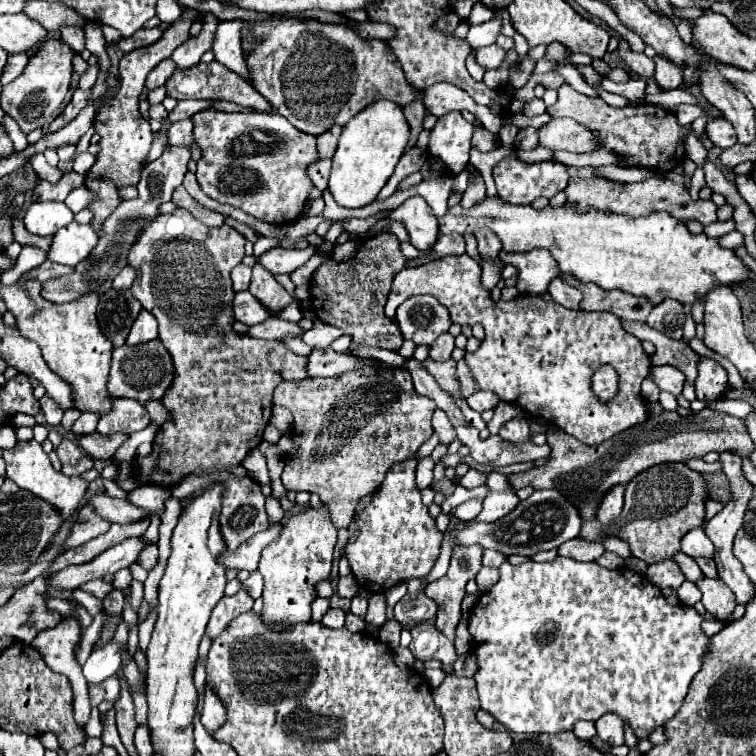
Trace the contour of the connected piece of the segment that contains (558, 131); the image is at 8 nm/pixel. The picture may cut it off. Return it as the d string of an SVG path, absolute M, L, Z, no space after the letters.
M553 118L539 130L539 146L567 152L591 152L597 142L593 134L571 118Z

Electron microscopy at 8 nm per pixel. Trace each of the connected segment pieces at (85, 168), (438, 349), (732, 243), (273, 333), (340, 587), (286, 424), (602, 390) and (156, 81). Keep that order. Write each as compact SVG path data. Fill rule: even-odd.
M89 152L82 153L73 159L73 170L79 174L83 174L83 176L86 176L94 163L94 155Z
M445 332L443 336L439 336L439 338L431 344L429 358L433 358L433 360L449 360L453 348L455 348L455 338L453 338L449 332Z
M733 230L733 232L725 234L725 236L721 236L719 242L721 242L723 248L733 248L733 250L735 250L737 247L744 244L744 237L737 230Z
M267 318L259 326L249 328L251 336L255 338L267 338L267 340L283 340L287 334L301 334L301 328L295 322L285 322L279 318Z
M353 574L339 578L339 584L337 584L337 594L339 594L339 596L353 598L353 596L357 594L357 590L359 590L359 584L357 584L357 580L355 580Z
M273 406L271 424L273 424L281 434L289 434L289 432L291 432L291 412L287 412L285 408Z
M599 366L599 370L591 378L591 388L599 400L611 400L619 390L617 372L611 366Z
M171 58L163 60L159 66L155 66L155 68L149 72L147 82L145 82L147 90L153 90L153 88L157 88L157 86L163 86L163 84L169 80L169 76L171 76L173 72L175 72L173 60L171 60Z

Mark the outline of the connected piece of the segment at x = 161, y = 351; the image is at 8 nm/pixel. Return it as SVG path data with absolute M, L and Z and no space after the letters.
M151 340L139 346L123 344L121 348L113 350L111 370L109 370L109 380L107 380L107 388L111 396L133 398L145 404L147 400L161 400L161 396L171 386L171 382L173 382L173 362L165 346L161 344L161 340Z

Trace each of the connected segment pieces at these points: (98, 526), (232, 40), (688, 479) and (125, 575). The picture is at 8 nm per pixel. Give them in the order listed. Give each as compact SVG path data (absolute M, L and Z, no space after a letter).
M87 504L85 508L81 508L81 510L77 512L77 522L71 526L71 532L69 532L69 536L65 538L65 542L63 542L61 548L63 548L63 550L77 548L79 544L85 544L85 542L89 542L89 540L101 536L103 532L107 532L109 526L111 526L111 524L109 524L107 520L99 518L99 516L93 512L93 508Z
M225 20L217 24L215 40L211 46L211 52L215 54L217 62L223 62L227 68L231 68L237 74L243 74L247 78L247 66L243 62L243 50L241 50L241 28L243 20Z
M683 462L659 464L637 474L625 488L625 506L617 520L617 528L603 526L599 522L583 524L579 536L599 542L603 534L619 536L629 542L633 556L647 564L663 562L673 558L675 552L681 552L681 538L691 528L701 528L705 524L705 502L709 498L707 480L687 468Z
M129 568L119 570L113 576L113 588L117 588L117 590L125 590L129 584L131 584L131 572L129 572Z

